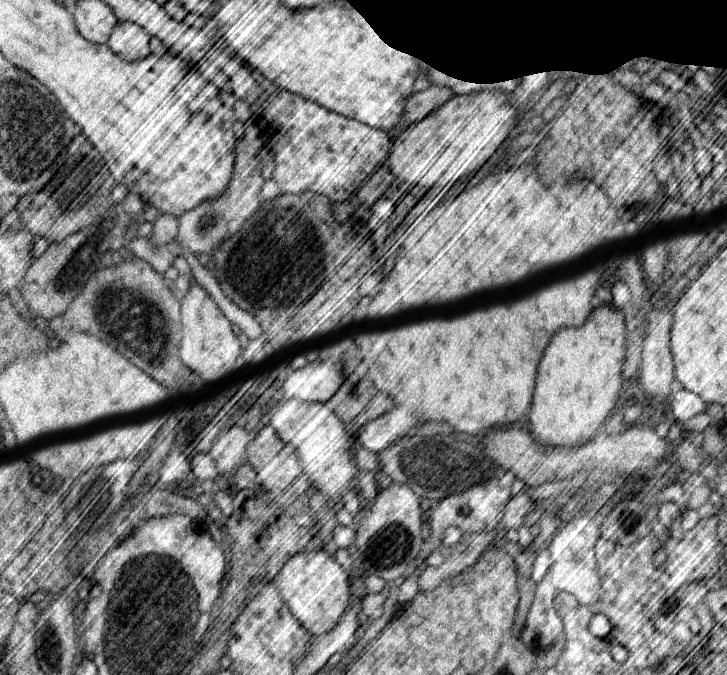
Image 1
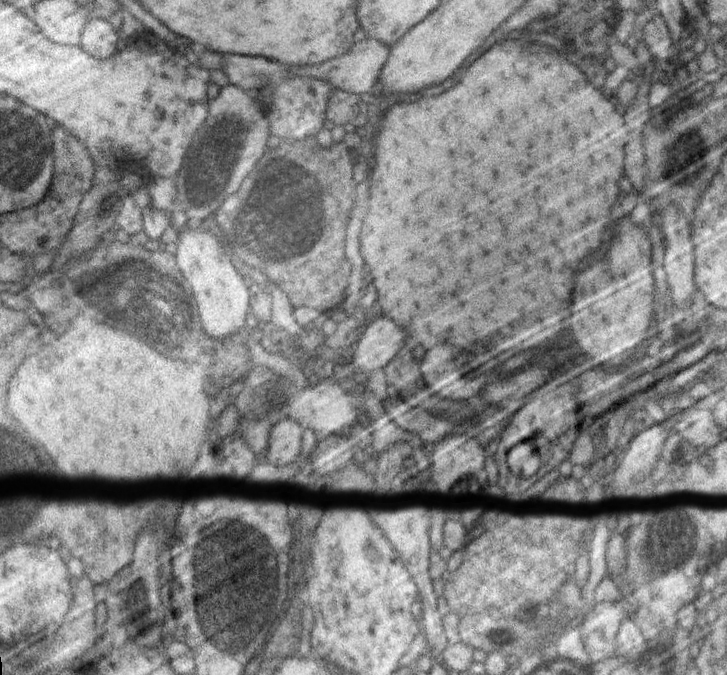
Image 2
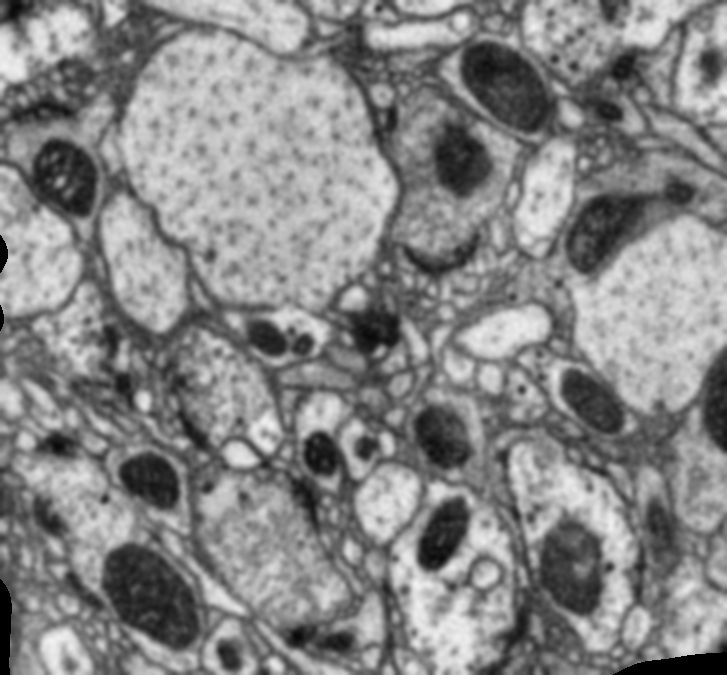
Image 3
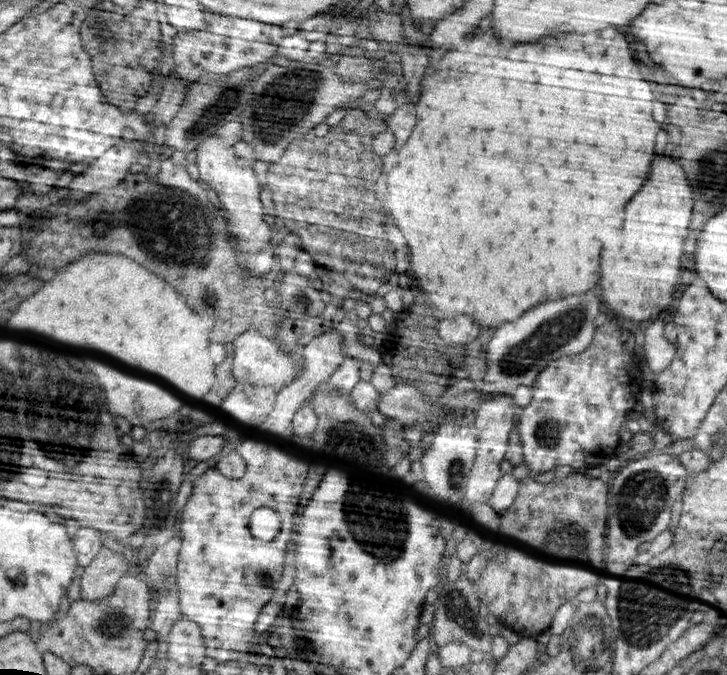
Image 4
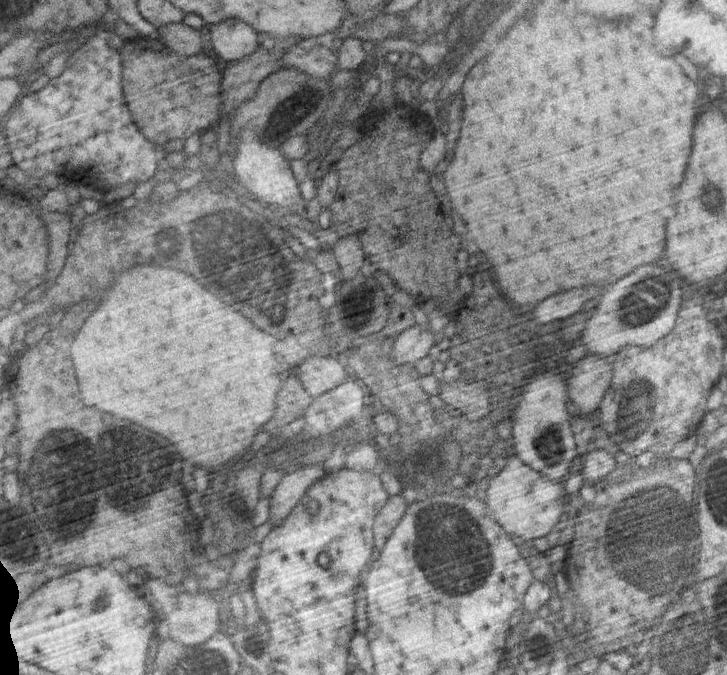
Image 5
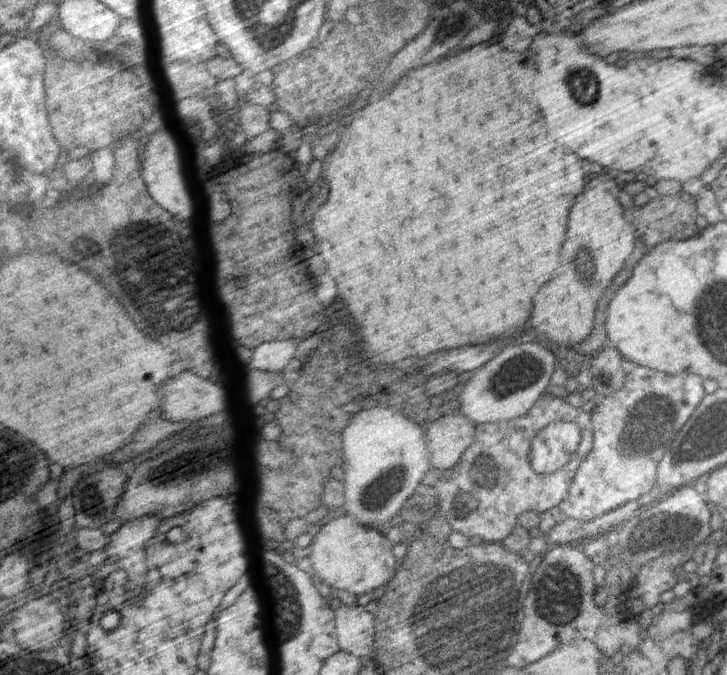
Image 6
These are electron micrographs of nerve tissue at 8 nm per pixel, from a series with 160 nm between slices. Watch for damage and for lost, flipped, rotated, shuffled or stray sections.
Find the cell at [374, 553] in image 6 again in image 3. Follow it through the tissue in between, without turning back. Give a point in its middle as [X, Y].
[382, 505]

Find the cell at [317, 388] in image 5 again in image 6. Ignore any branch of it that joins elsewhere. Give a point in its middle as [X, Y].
[190, 399]

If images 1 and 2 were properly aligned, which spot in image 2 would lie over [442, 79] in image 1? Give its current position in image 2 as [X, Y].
[398, 7]

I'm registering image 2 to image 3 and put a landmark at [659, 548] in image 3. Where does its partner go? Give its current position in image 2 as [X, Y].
[152, 582]

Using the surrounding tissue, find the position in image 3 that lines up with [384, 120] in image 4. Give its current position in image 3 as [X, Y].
[393, 98]

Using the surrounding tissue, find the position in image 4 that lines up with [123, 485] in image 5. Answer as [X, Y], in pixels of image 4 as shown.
[54, 425]

